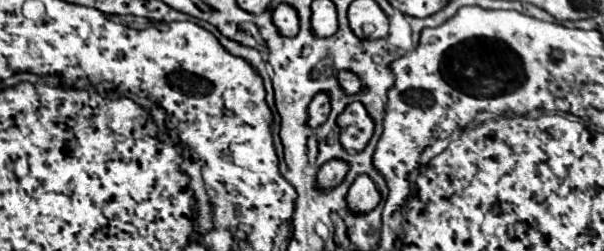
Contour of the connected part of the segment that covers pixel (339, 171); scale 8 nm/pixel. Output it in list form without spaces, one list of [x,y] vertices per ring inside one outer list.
[[[343,159],[327,161],[325,165],[321,165],[321,169],[317,173],[317,183],[323,189],[331,189],[331,187],[339,185],[345,179],[347,171],[349,171],[349,163],[347,161],[343,161]]]

